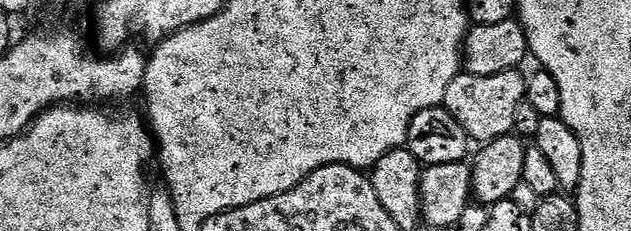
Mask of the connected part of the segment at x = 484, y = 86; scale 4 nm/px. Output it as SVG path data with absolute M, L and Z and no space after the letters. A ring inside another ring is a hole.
M521 70L492 73L492 77L459 73L452 85L448 85L445 109L452 113L452 117L456 117L456 121L460 121L460 125L464 125L475 144L485 145L511 134L514 131L516 109L520 109L520 105L528 99L526 79L522 74Z

